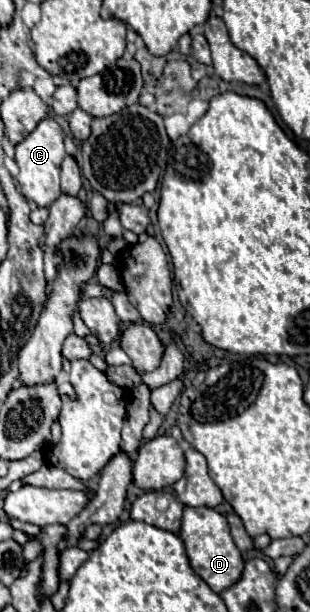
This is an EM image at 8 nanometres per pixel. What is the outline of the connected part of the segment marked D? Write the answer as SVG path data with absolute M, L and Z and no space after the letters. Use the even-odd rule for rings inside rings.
M186 506L178 536L184 542L192 570L212 588L212 592L220 594L222 590L230 588L240 578L242 568L244 568L244 558L240 550L236 548L236 544L232 542L228 522L220 512L206 506L200 506L200 508Z

